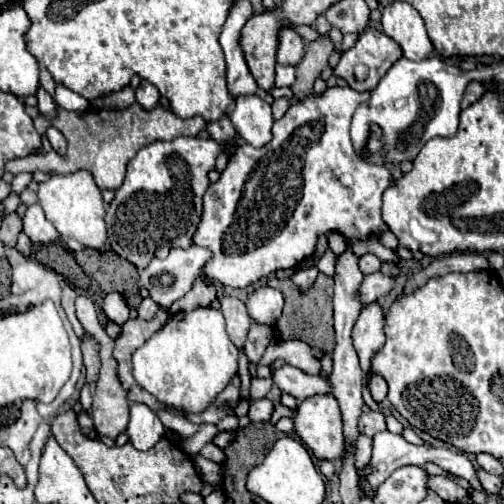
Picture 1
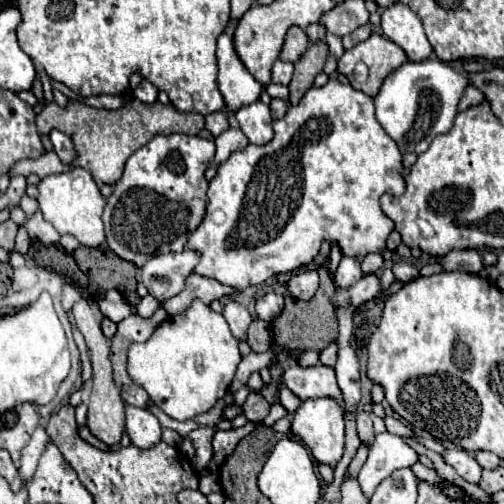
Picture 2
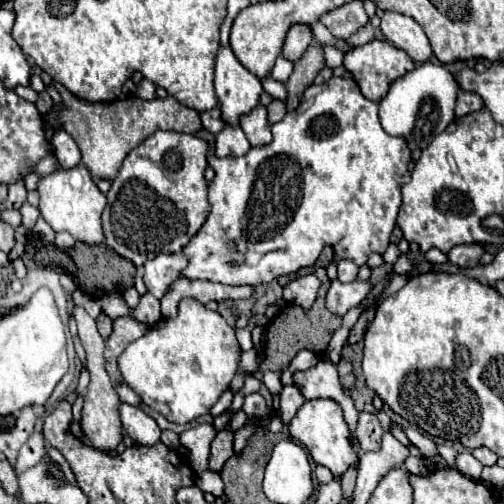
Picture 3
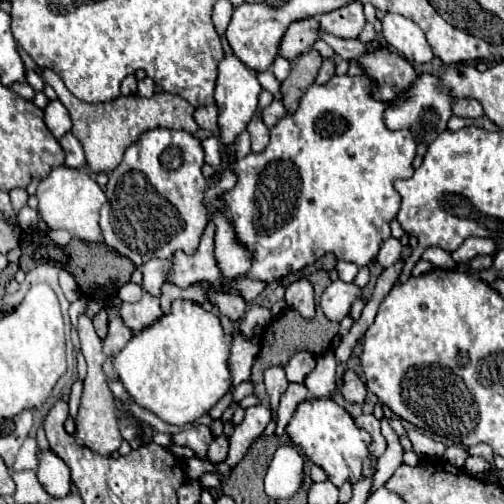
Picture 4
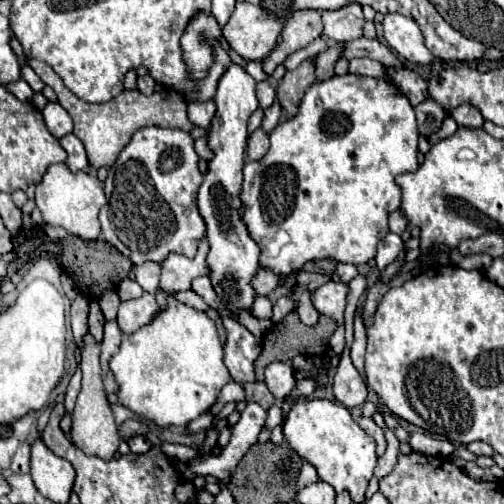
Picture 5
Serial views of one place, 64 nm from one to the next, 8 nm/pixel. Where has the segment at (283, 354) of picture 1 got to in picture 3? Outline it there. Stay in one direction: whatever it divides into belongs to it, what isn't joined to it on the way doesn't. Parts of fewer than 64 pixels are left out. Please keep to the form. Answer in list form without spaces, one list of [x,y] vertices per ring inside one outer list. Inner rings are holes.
[[[248,350],[248,352],[242,352],[242,358],[240,358],[240,366],[238,366],[238,372],[236,372],[236,376],[234,376],[234,380],[232,380],[232,390],[234,392],[238,392],[240,388],[242,388],[242,382],[244,382],[244,378],[248,376],[248,374],[252,374],[254,372],[254,368],[258,366],[262,362],[262,352],[258,352],[258,350]]]

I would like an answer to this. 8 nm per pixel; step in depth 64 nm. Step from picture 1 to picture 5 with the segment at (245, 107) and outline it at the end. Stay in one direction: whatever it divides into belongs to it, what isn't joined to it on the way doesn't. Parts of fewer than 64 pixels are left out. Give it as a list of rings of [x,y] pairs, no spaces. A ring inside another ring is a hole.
[[[254,130],[248,138],[248,150],[246,150],[246,160],[262,160],[264,154],[268,152],[270,142],[268,142],[268,134],[264,130]]]

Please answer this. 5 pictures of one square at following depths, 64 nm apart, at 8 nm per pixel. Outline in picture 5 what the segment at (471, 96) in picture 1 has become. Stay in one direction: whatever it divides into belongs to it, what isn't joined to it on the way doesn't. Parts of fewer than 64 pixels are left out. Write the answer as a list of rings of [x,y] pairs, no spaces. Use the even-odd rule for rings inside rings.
[[[462,104],[462,106],[454,108],[454,110],[450,112],[450,116],[452,116],[452,118],[456,120],[456,124],[462,126],[462,128],[472,128],[472,130],[476,130],[476,128],[482,128],[482,126],[484,126],[482,114],[478,112],[478,108],[474,108],[474,106],[470,106],[470,104]]]

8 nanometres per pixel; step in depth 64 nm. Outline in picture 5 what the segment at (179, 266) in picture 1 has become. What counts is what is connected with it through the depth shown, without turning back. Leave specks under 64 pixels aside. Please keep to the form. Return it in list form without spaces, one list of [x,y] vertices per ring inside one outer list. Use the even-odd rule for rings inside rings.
[[[146,262],[142,266],[134,266],[134,274],[136,274],[136,282],[142,286],[142,290],[156,294],[158,280],[160,280],[160,264]]]

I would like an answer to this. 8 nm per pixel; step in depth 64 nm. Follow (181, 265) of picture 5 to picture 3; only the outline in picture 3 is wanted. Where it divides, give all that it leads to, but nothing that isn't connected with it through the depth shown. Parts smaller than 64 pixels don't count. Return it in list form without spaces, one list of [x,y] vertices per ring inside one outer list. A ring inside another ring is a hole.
[[[330,78],[326,84],[316,86],[312,84],[306,92],[304,98],[300,102],[300,106],[292,112],[288,112],[280,122],[276,122],[272,126],[272,134],[274,140],[268,146],[260,146],[260,148],[250,148],[248,154],[240,156],[240,158],[218,158],[214,148],[216,142],[212,140],[212,148],[208,152],[208,164],[214,168],[216,176],[208,188],[208,202],[210,202],[210,214],[204,222],[204,226],[200,228],[200,232],[190,240],[190,244],[182,250],[184,256],[188,256],[188,268],[184,268],[184,272],[180,272],[180,278],[186,280],[210,280],[210,282],[220,282],[220,284],[264,284],[264,282],[272,282],[280,276],[288,276],[292,272],[298,272],[300,268],[312,266],[316,262],[316,258],[320,256],[320,252],[324,250],[324,246],[332,246],[336,256],[342,260],[352,260],[358,266],[364,266],[368,256],[378,252],[382,254],[386,250],[386,246],[390,244],[390,234],[392,228],[396,224],[396,216],[398,216],[398,208],[400,208],[400,186],[404,182],[410,180],[410,170],[408,164],[412,162],[412,150],[408,148],[408,144],[404,144],[404,140],[400,140],[400,136],[388,136],[388,132],[384,132],[384,128],[380,128],[380,120],[378,120],[378,104],[364,98],[364,94],[360,92],[358,84],[354,78]]]

